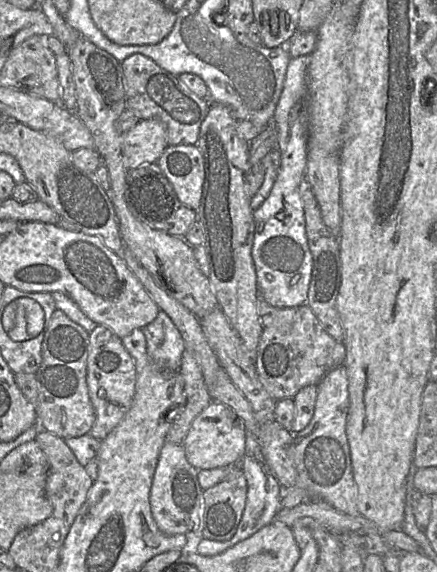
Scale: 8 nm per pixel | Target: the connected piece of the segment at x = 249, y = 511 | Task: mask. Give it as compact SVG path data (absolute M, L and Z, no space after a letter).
M246 432L244 455L240 462L234 465L240 466L247 482L247 497L241 520L234 536L230 540L223 542L213 541L203 538L202 535L202 540L197 547L197 553L199 555L214 556L223 553L225 550L231 548L238 542L249 538L264 526L272 523L281 509L280 500L284 490L267 464L261 452L260 444L253 434Z

